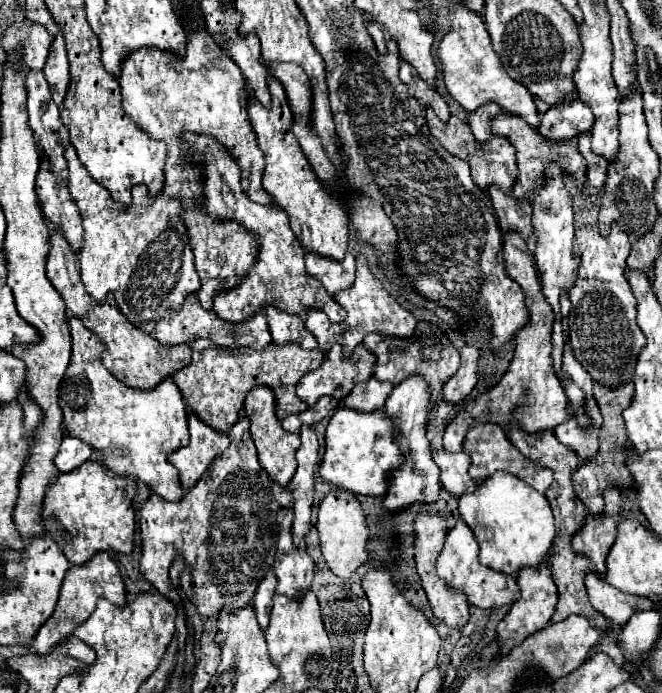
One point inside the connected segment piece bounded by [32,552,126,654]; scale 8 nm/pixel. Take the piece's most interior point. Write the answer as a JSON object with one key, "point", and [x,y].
{"point":[99,578]}

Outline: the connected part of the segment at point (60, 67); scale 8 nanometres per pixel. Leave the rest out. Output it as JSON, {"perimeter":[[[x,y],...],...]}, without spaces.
{"perimeter":[[[58,34],[52,42],[46,66],[44,66],[44,76],[48,80],[50,92],[52,92],[52,100],[60,106],[68,84],[70,84],[70,72],[68,72],[68,56],[66,56],[66,42],[62,38],[62,34]]]}

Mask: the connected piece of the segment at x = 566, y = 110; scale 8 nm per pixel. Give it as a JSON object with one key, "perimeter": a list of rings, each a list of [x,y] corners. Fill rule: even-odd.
{"perimeter":[[[580,100],[564,102],[560,106],[552,106],[540,124],[540,134],[550,138],[552,142],[566,142],[574,140],[578,134],[590,132],[594,124],[594,116],[590,106]]]}

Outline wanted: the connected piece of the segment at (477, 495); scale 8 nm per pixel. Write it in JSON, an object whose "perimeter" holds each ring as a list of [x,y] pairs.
{"perimeter":[[[496,472],[494,476],[484,480],[476,492],[462,496],[458,500],[458,506],[460,506],[462,520],[472,528],[472,532],[478,540],[478,546],[480,546],[478,558],[480,558],[482,566],[488,566],[488,568],[508,574],[508,576],[516,576],[522,568],[536,568],[548,560],[550,548],[554,542],[554,534],[556,534],[552,510],[550,510],[546,496],[538,494],[532,486],[526,486],[526,482],[520,482],[512,474]]]}

